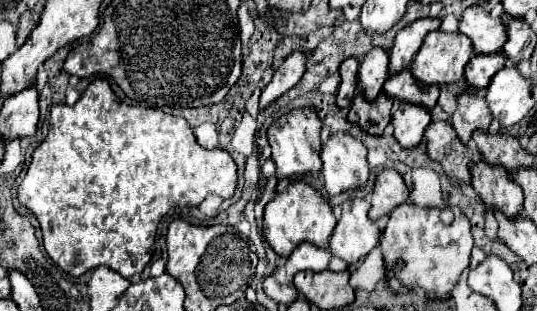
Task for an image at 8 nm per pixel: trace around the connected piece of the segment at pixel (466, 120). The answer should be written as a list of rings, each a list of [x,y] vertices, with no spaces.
[[[464,91],[458,97],[458,109],[450,117],[450,123],[454,125],[462,143],[468,143],[476,129],[486,131],[490,121],[492,121],[492,113],[486,105],[486,99],[478,99],[472,91]]]

